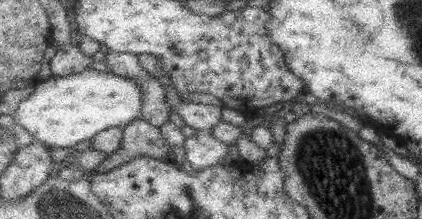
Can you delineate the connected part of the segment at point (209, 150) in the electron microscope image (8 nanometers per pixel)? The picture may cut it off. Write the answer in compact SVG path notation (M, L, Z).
M199 130L185 141L186 159L196 169L217 166L221 159L230 153L232 144L221 142L211 132Z

